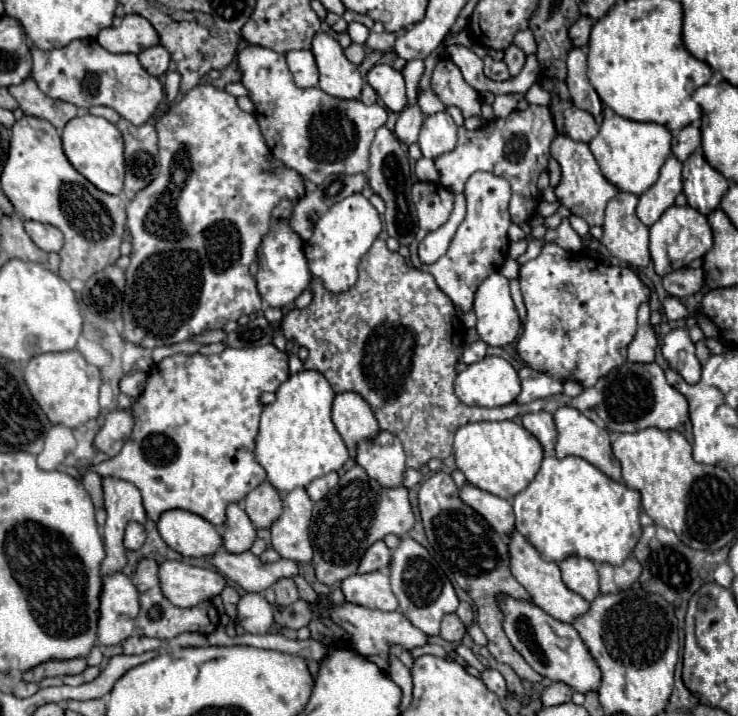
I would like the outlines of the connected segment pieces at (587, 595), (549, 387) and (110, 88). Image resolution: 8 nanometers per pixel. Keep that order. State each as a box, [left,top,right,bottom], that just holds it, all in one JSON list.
[[558,556,600,602],[514,366,562,404],[32,40,162,126]]

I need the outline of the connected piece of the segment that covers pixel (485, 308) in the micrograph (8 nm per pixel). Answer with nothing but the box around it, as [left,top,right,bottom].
[474,272,520,346]

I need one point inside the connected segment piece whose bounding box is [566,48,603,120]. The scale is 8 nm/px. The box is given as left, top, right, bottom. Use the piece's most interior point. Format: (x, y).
(584, 97)

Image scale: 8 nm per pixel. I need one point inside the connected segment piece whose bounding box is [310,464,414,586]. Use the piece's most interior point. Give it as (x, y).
(359, 511)

